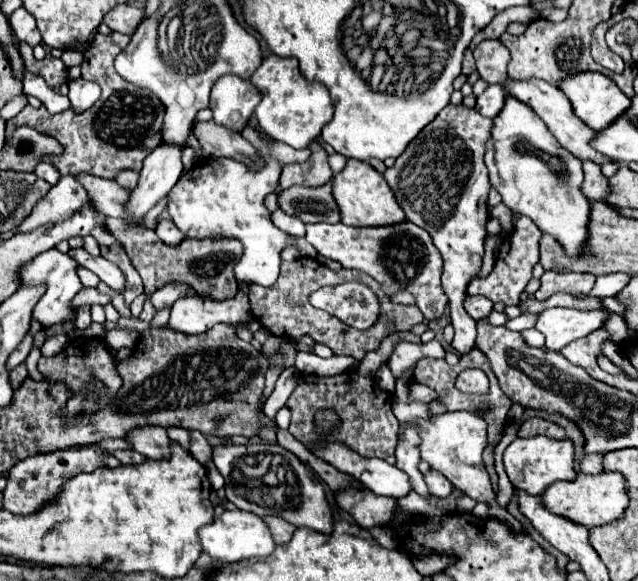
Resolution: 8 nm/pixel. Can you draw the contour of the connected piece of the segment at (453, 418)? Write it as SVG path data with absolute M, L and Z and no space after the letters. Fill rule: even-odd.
M444 412L440 416L432 416L428 420L420 420L416 424L410 424L412 428L418 428L420 434L420 458L430 464L430 468L442 472L448 476L448 480L460 488L466 496L474 498L476 502L488 502L490 504L490 516L506 522L514 532L522 532L520 522L510 516L506 510L498 508L494 502L494 492L490 486L488 472L482 462L482 450L486 448L486 422L480 416L474 416L472 412Z

